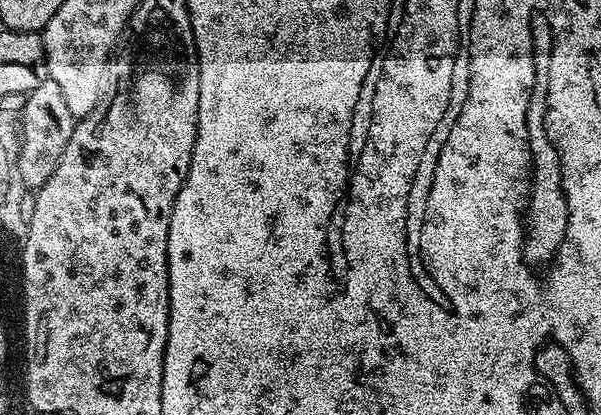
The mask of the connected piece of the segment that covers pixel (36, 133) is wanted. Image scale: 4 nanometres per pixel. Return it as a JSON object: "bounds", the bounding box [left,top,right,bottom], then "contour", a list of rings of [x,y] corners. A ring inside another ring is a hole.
{"bounds":[16,78,76,190],"contour":[[[43,78],[36,90],[26,93],[17,120],[16,176],[22,179],[24,187],[37,190],[44,186],[44,182],[48,182],[52,170],[56,170],[60,154],[64,154],[64,146],[68,146],[68,138],[72,138],[76,117],[72,110],[68,110],[68,102],[64,102],[60,86],[56,86],[54,80]]]}

